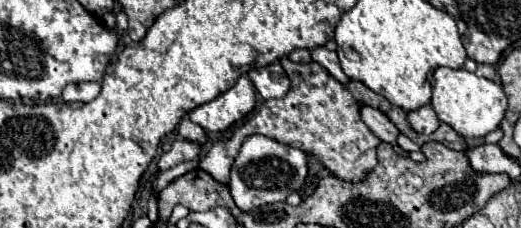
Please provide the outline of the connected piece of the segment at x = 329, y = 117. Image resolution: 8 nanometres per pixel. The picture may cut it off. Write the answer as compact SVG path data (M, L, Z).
M283 57L281 67L285 69L287 77L291 79L291 89L287 91L287 95L283 99L267 99L263 103L263 107L253 117L249 117L231 135L231 139L215 143L211 147L211 151L205 157L199 159L199 167L203 171L207 171L215 181L219 181L219 183L229 181L229 169L235 161L235 155L239 153L239 147L243 145L243 141L253 133L261 133L261 135L265 135L269 139L275 139L283 145L297 147L297 149L313 155L333 175L337 175L345 181L361 179L369 169L375 167L375 163L377 163L377 145L379 145L379 139L371 133L371 129L361 119L361 107L365 107L365 105L383 111L403 135L407 135L409 139L413 139L419 145L423 145L427 141L439 141L439 143L443 143L443 145L447 145L455 151L467 151L467 147L469 147L465 143L465 139L461 135L457 135L447 123L441 123L439 129L431 135L415 133L409 127L407 113L401 107L391 105L385 97L373 93L371 89L367 89L359 81L339 83L337 79L333 79L329 75L329 71L325 67L321 67L315 61L311 61L311 63L293 63L289 57Z

